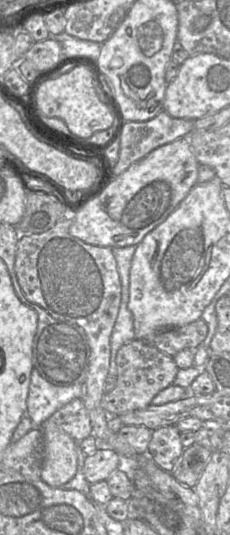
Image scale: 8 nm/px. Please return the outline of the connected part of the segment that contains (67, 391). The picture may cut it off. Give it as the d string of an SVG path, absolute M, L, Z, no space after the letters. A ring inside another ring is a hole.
M33 367L26 400L26 415L32 420L34 428L41 428L46 420L73 399L82 399L83 388L84 384L54 385Z

